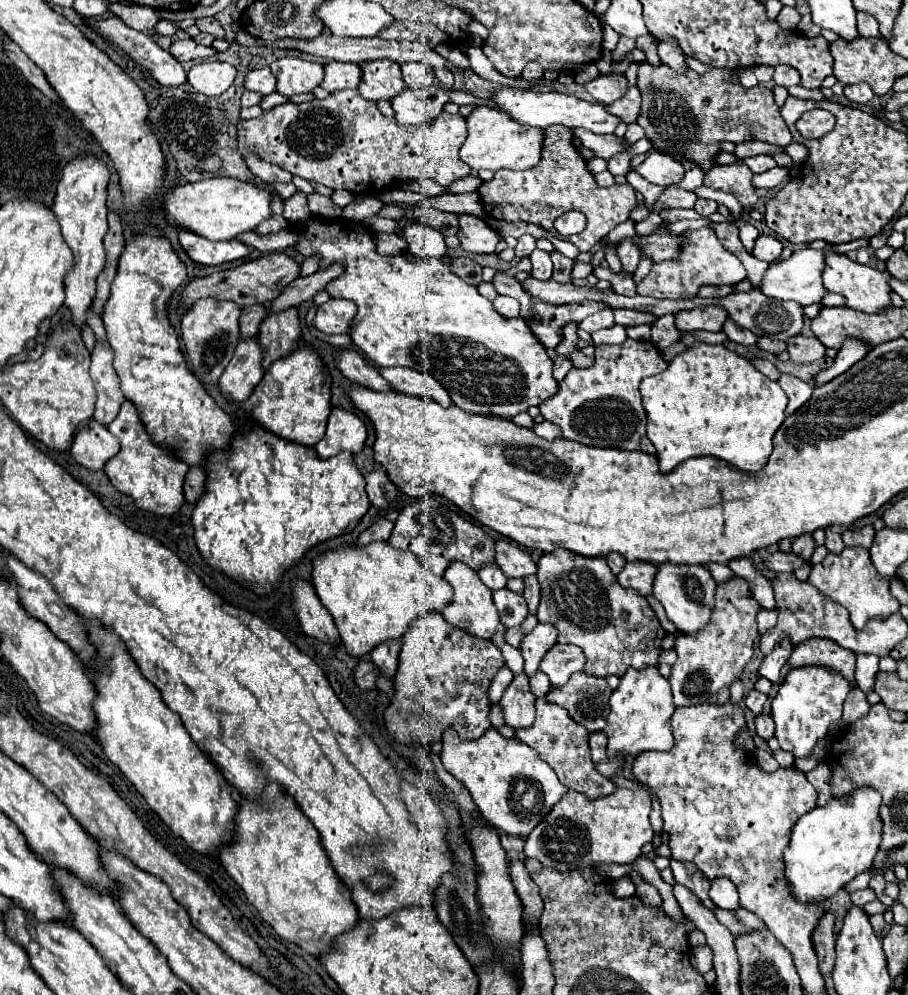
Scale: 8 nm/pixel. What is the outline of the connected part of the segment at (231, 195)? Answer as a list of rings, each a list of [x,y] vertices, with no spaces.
[[[211,177],[197,183],[173,187],[165,195],[163,213],[169,225],[197,233],[209,241],[229,241],[239,233],[255,229],[261,221],[269,219],[271,195],[257,189],[253,183],[243,183],[229,177]]]

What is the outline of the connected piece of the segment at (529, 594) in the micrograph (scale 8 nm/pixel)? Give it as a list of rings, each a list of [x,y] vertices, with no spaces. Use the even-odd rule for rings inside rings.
[[[535,575],[525,577],[523,597],[525,597],[525,601],[527,601],[529,613],[535,615],[535,613],[537,613],[537,607],[539,607],[539,585],[537,585],[537,577],[535,577]]]

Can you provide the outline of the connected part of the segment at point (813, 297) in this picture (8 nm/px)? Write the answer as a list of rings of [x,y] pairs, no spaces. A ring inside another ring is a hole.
[[[807,247],[803,251],[793,253],[789,259],[785,259],[781,263],[771,263],[759,285],[761,293],[765,293],[767,297],[773,297],[773,299],[781,299],[781,301],[795,301],[801,307],[819,303],[823,299],[823,295],[827,293],[825,287],[821,285],[821,269],[825,267],[824,257],[823,250]]]

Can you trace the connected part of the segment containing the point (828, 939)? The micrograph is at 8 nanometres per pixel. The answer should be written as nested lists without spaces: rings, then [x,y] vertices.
[[[825,911],[819,919],[817,927],[813,929],[811,941],[815,947],[815,953],[819,957],[819,969],[821,975],[829,975],[835,965],[835,933],[833,933],[835,915],[831,911]]]

